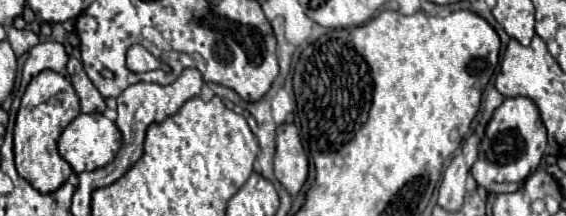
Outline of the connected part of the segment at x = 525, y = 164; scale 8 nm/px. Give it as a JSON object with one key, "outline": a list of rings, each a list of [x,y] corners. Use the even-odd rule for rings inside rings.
{"outline":[[[528,97],[506,99],[494,111],[492,121],[486,127],[478,161],[472,165],[472,175],[476,183],[482,185],[488,193],[514,193],[524,183],[524,179],[540,165],[546,143],[546,127],[542,125],[540,111],[534,101],[530,101]]]}

